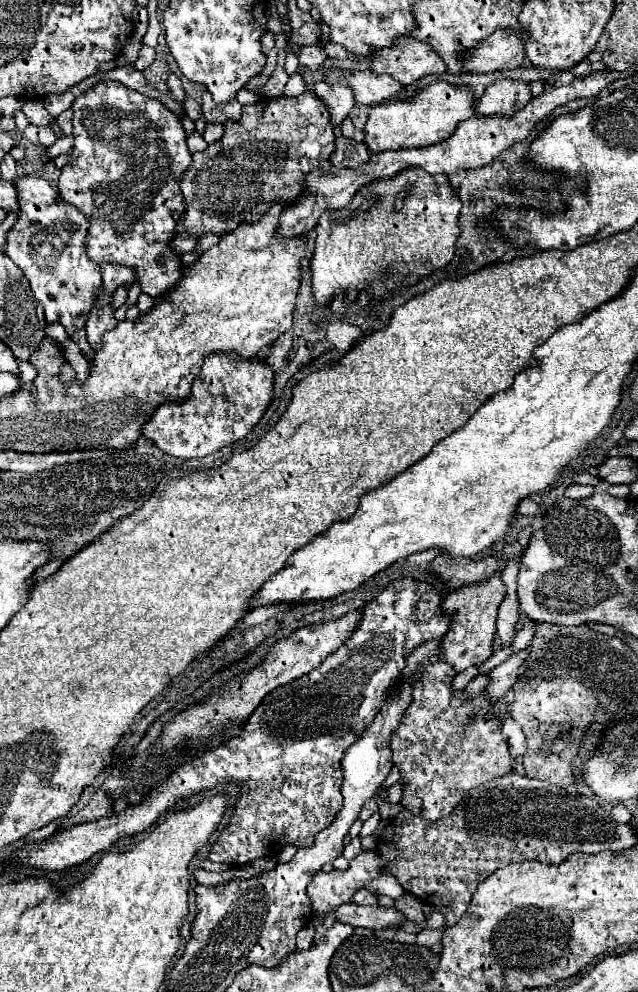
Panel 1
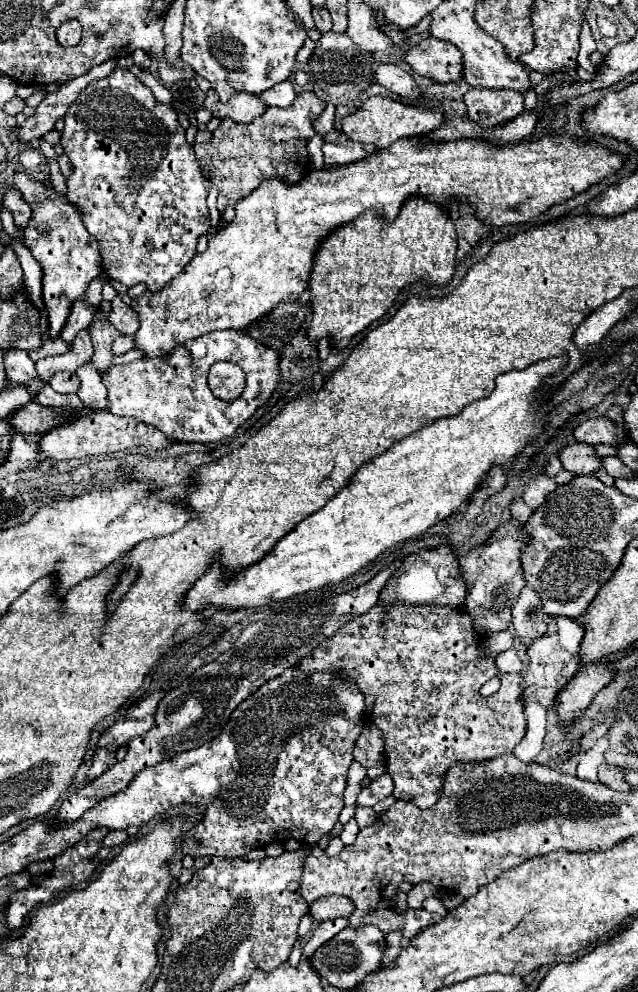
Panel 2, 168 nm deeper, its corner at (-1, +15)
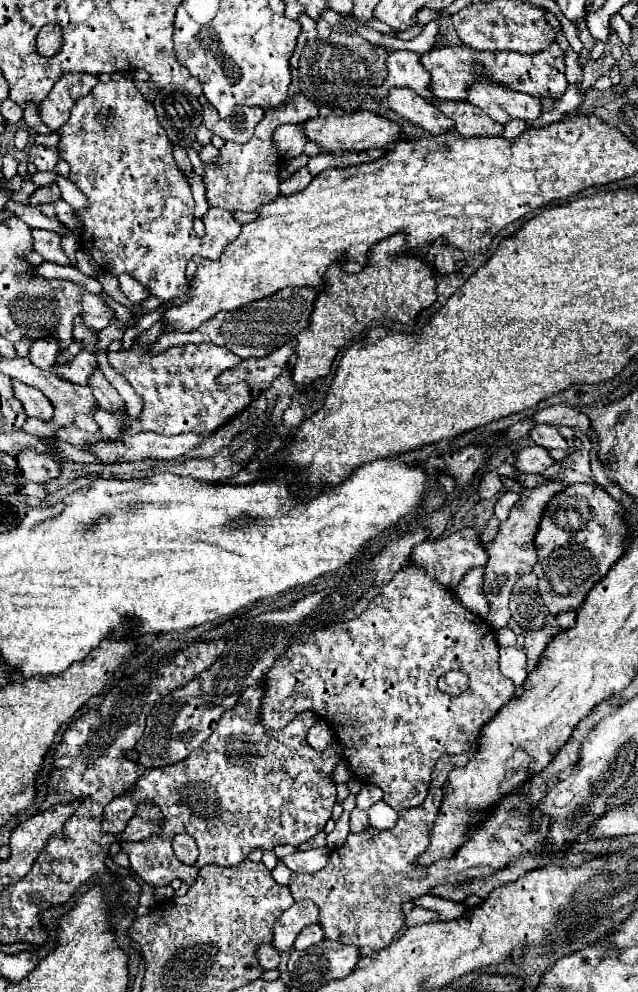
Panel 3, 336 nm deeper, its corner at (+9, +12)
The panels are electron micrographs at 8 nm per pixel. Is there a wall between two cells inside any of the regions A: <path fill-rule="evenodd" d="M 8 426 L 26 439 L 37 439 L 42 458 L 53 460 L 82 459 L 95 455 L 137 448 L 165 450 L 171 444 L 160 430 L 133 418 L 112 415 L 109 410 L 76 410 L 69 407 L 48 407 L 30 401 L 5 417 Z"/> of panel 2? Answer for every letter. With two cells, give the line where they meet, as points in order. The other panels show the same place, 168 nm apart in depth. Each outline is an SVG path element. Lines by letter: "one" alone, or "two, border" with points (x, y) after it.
A: two, border (82, 411), (67, 423), (63, 423), (43, 433), (37, 439)

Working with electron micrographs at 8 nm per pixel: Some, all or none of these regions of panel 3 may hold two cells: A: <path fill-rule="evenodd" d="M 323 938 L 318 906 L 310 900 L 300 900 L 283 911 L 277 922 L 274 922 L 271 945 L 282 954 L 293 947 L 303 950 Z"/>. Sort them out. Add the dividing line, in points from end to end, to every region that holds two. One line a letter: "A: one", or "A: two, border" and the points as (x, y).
A: two, border (318, 924), (311, 922), (305, 926), (295, 936), (293, 946)

